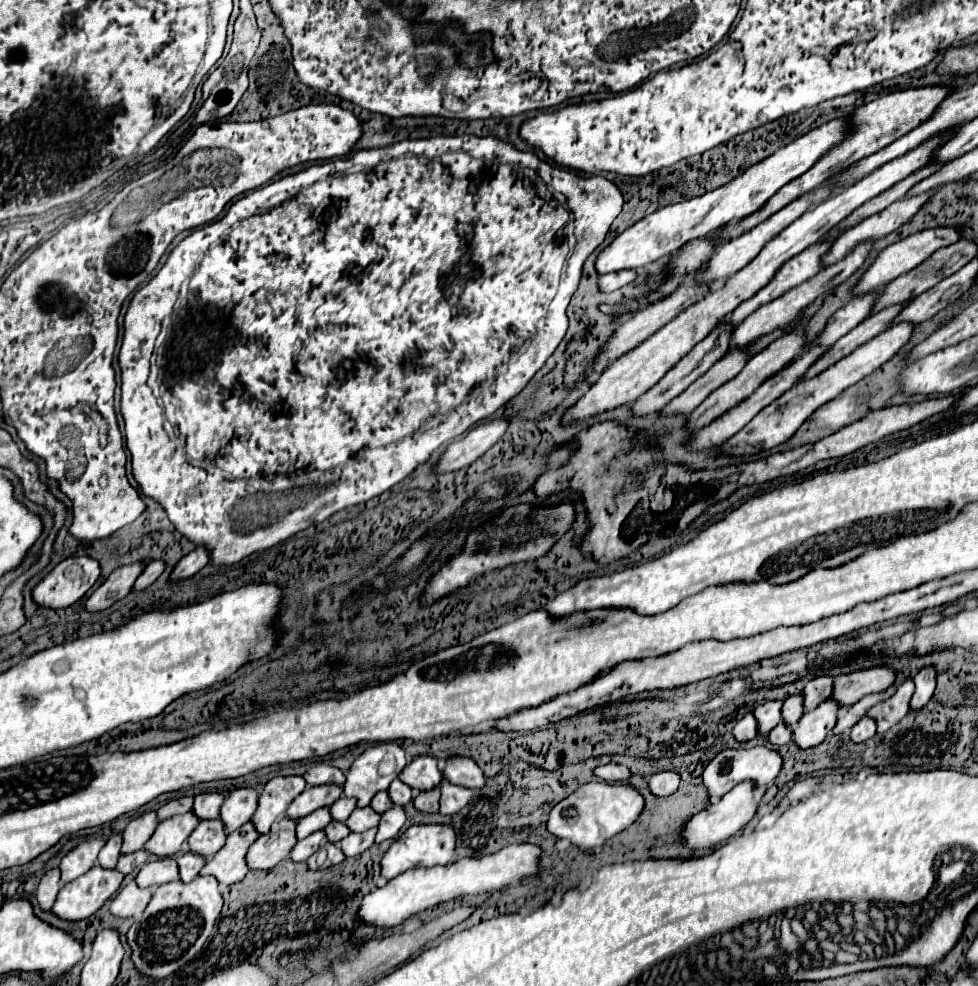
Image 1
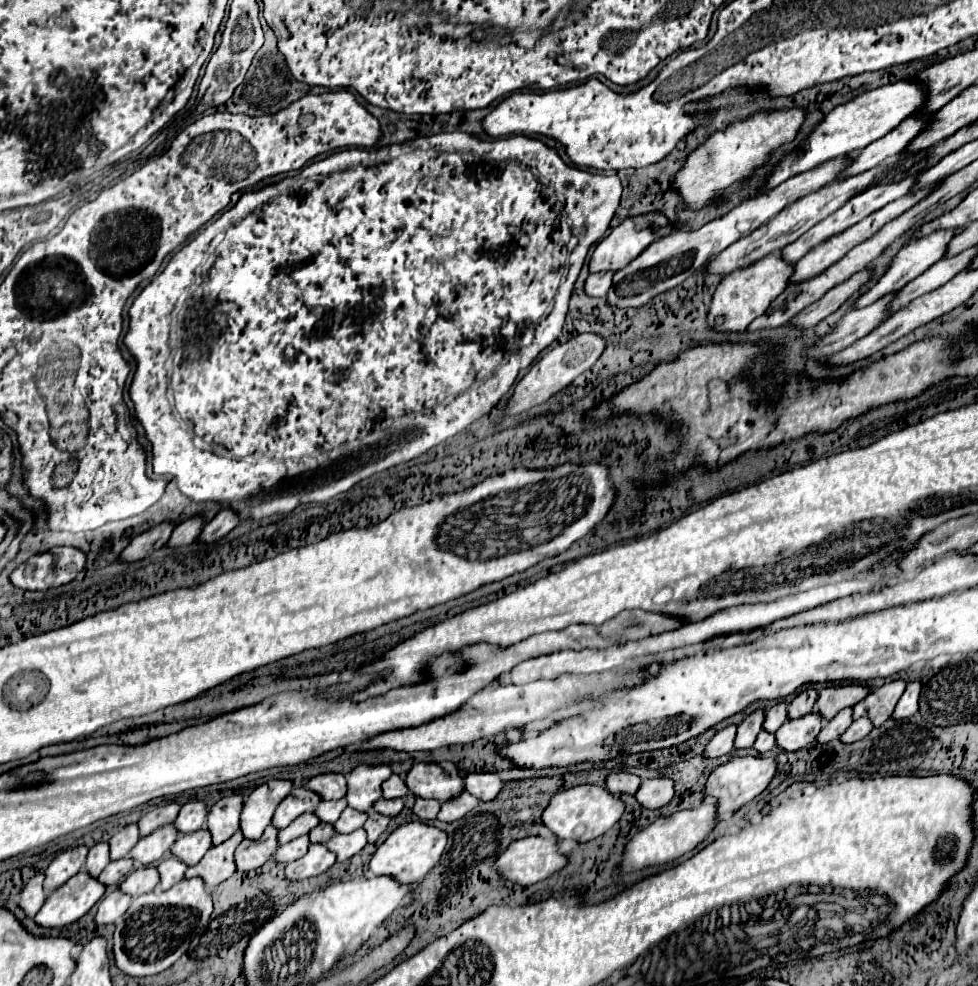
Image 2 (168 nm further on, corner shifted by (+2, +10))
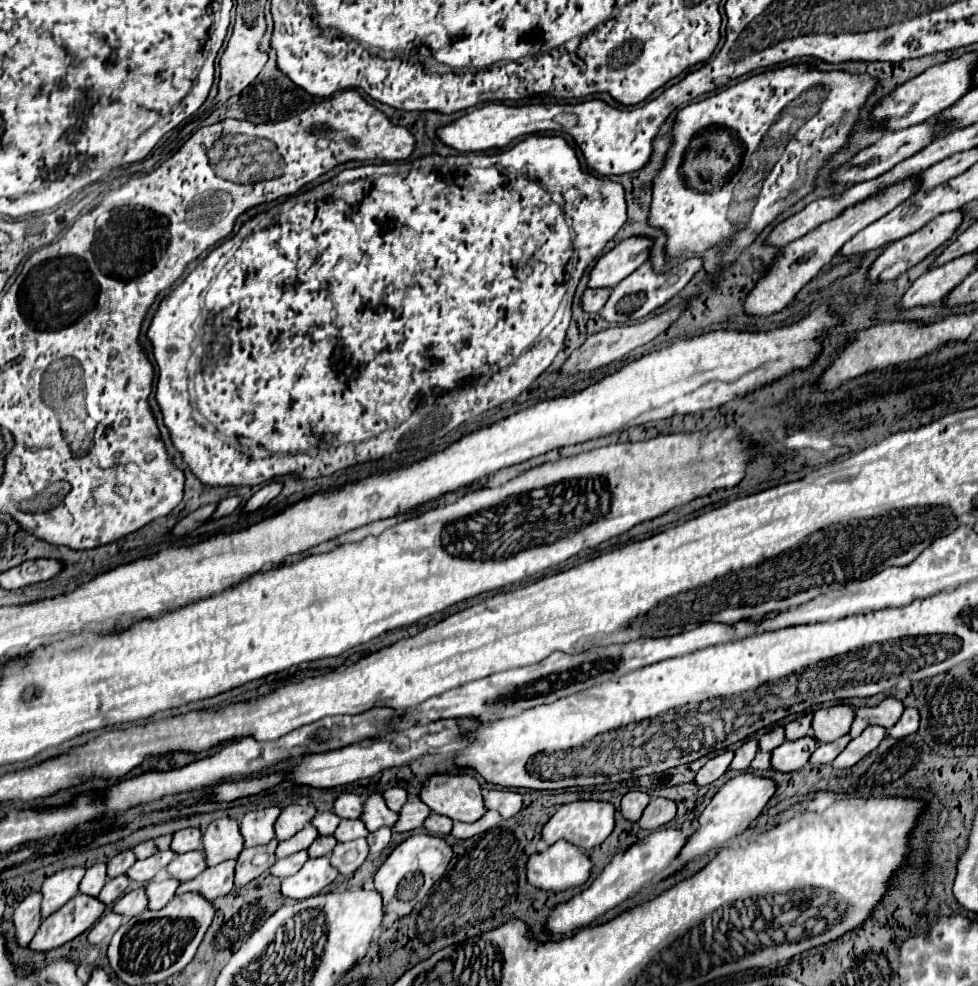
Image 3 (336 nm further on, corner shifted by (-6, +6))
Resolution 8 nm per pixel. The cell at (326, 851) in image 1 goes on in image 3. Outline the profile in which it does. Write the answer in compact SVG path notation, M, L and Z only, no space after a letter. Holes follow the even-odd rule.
M327 857L309 859L295 875L283 879L281 893L291 899L307 899L321 893L337 877L337 869L329 865Z

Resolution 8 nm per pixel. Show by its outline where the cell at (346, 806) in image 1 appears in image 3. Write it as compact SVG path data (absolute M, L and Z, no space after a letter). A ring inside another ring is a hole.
M325 811L325 813L317 813L313 819L311 819L311 825L317 829L319 835L333 835L337 825L339 825L339 817L333 813L333 811Z

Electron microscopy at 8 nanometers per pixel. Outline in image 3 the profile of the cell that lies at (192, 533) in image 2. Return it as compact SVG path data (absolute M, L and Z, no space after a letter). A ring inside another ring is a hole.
M235 495L235 497L227 497L227 499L223 499L221 503L219 503L219 507L217 507L217 511L213 513L213 519L217 519L217 517L225 517L225 515L229 515L229 513L233 513L239 505L241 505L241 497L239 495Z

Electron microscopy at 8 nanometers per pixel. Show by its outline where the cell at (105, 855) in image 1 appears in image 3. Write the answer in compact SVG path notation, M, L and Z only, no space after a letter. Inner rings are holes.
M103 863L99 865L93 865L91 869L87 869L81 885L79 885L79 893L83 895L89 895L89 897L97 897L99 891L103 889L105 881L107 881L107 867Z

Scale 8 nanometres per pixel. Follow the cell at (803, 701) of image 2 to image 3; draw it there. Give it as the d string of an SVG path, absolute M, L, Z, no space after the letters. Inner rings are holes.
M803 715L803 717L787 723L785 725L785 739L787 741L795 741L795 739L811 735L811 717L813 715Z

